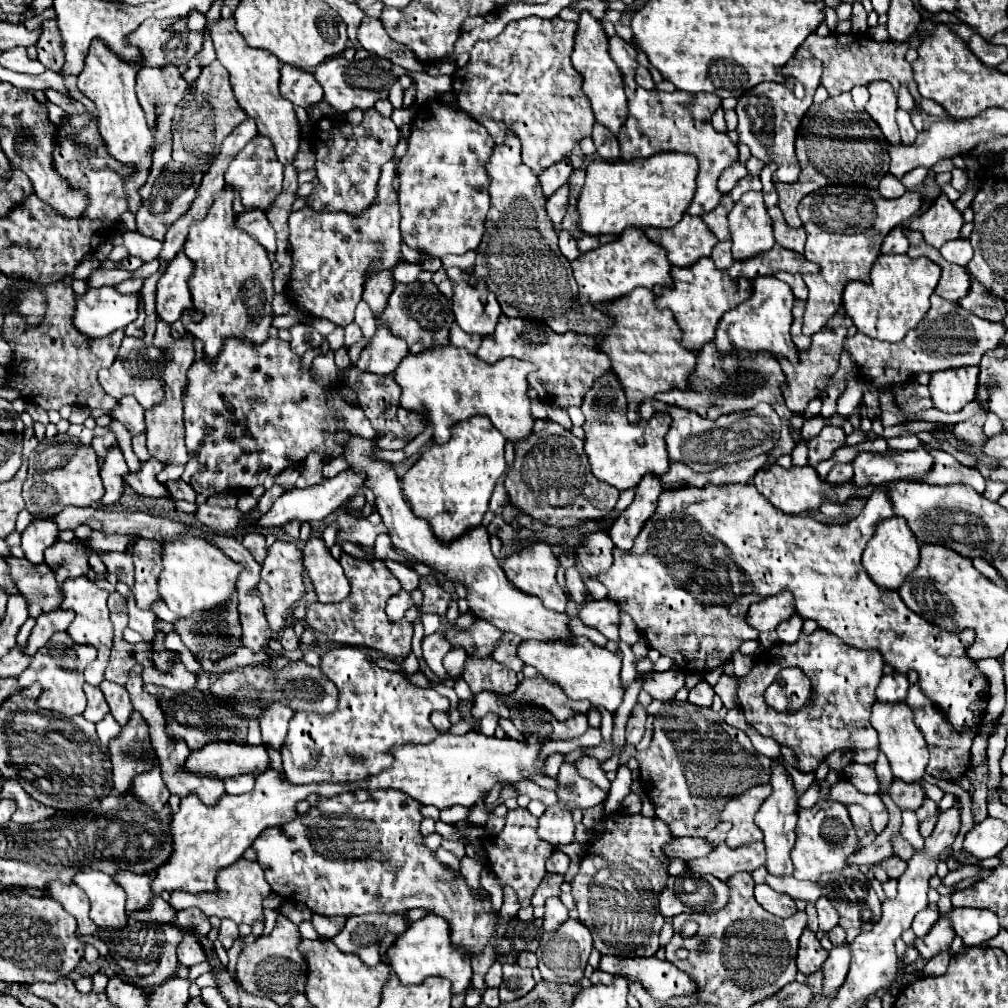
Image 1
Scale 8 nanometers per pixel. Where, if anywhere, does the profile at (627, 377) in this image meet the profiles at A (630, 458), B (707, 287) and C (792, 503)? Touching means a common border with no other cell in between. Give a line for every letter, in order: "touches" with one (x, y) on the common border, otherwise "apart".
A: touches (627, 405)
B: touches (675, 321)
C: apart

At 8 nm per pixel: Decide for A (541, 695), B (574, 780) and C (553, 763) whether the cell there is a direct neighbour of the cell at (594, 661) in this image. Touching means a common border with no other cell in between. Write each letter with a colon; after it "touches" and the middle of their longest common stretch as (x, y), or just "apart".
A: touches (563, 690)
B: apart
C: apart

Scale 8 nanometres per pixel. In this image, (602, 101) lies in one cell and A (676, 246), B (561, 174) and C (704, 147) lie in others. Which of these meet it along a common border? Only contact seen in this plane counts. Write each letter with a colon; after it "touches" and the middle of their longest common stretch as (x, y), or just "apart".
A: apart
B: apart
C: touches (623, 83)

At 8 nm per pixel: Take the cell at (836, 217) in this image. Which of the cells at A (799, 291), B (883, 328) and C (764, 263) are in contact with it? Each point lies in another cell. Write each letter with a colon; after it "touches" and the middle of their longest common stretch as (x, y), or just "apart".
A: touches (806, 286)
B: touches (842, 295)
C: touches (814, 262)

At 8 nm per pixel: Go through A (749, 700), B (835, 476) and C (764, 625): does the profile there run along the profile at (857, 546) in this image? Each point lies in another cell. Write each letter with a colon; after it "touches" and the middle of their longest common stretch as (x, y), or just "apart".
A: touches (853, 646)
B: apart
C: touches (765, 598)

